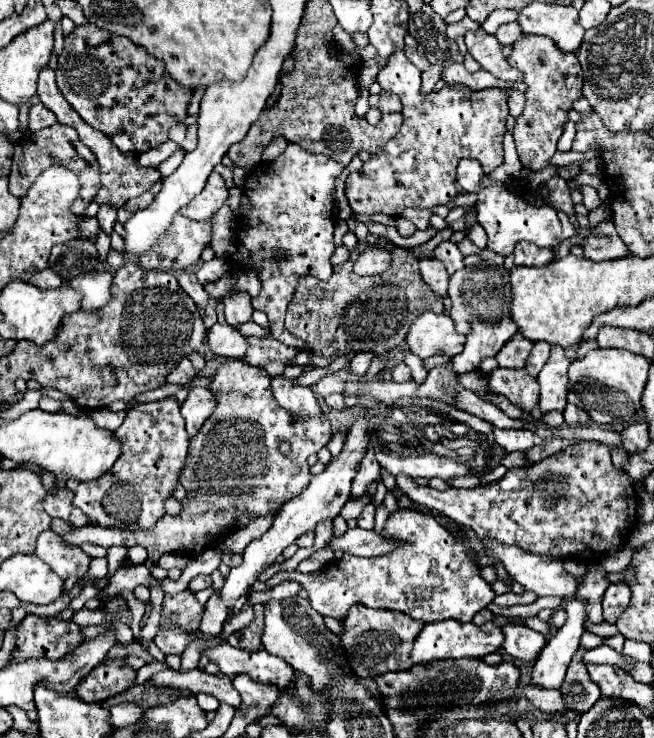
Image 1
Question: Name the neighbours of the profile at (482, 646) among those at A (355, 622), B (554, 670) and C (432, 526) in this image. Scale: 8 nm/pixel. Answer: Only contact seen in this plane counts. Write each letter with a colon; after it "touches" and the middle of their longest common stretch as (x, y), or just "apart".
A: touches (412, 645)
B: apart
C: touches (448, 619)

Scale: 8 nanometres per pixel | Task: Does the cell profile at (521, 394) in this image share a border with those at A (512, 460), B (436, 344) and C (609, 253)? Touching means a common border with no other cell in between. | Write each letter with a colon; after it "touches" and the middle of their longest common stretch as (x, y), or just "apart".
A: apart
B: apart
C: apart

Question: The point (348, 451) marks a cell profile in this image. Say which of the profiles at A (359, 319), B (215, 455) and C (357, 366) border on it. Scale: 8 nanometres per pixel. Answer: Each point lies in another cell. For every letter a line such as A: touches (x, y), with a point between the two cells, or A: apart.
A: apart
B: touches (295, 495)
C: apart

